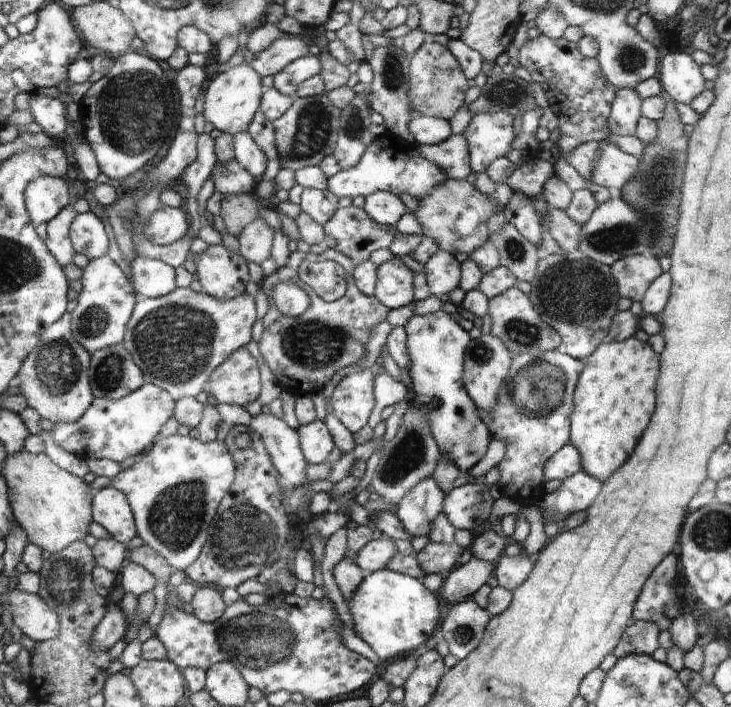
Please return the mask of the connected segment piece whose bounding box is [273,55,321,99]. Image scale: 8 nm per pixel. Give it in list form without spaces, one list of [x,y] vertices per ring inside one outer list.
[[[302,56],[274,76],[273,88],[285,96],[297,98],[298,86],[320,72],[321,65],[317,56]]]

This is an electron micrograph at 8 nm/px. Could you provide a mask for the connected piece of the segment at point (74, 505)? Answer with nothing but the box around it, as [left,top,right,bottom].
[4,449,96,554]

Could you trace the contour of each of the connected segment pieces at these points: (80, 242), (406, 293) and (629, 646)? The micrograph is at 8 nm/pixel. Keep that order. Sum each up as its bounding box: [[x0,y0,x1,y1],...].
[[71,213,110,260],[376,257,414,309],[615,621,660,659]]

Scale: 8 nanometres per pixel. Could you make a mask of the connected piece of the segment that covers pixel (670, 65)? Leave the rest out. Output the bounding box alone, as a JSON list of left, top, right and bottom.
[658,53,706,104]

